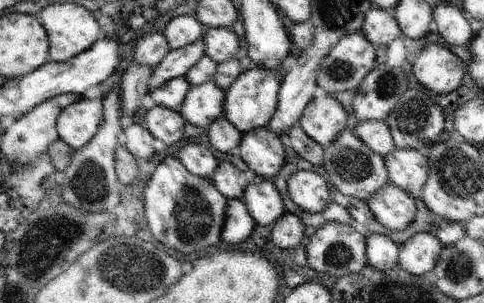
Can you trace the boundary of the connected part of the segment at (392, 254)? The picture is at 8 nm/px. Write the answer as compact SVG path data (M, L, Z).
M369 234L366 237L367 261L377 269L391 269L398 263L400 246L393 237L383 234Z

